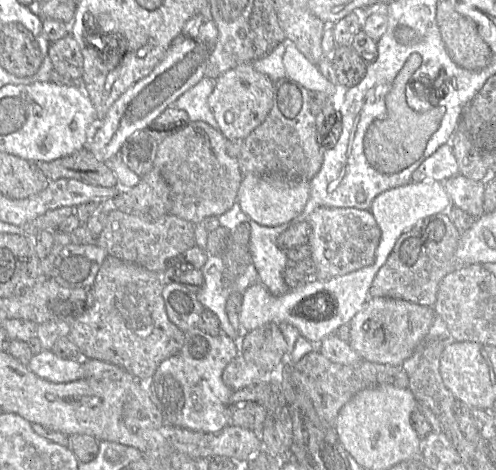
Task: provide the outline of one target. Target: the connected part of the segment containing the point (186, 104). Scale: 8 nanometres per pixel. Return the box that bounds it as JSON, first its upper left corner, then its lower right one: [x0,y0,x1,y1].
[173,77,218,130]

